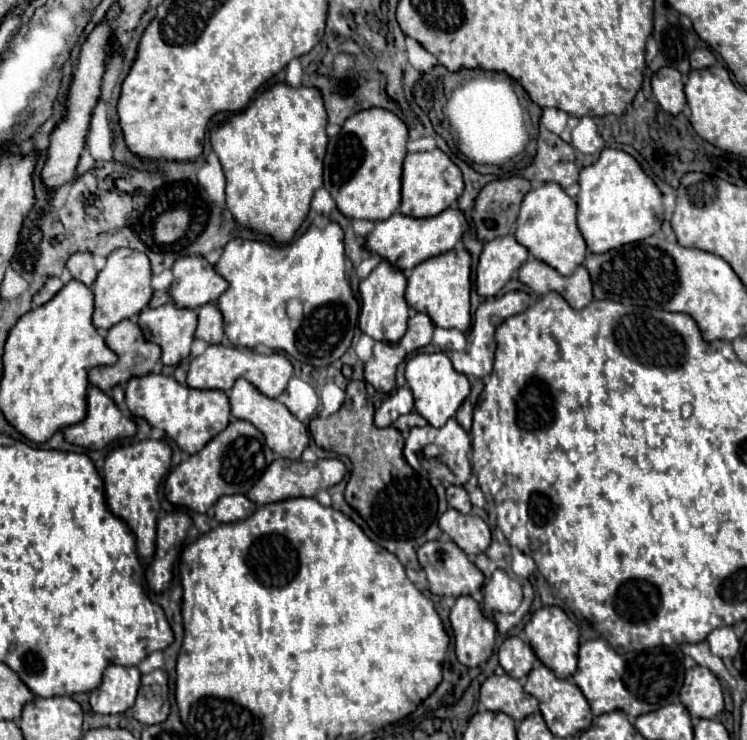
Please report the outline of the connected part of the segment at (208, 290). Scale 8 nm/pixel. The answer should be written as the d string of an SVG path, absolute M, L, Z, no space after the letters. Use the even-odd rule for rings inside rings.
M199 256L179 258L171 270L173 284L169 296L177 308L197 310L203 304L215 304L229 286L215 268Z

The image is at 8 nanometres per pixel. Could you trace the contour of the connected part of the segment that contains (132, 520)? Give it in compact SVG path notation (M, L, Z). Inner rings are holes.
M141 440L137 444L115 448L103 466L105 498L109 510L125 520L137 538L137 552L141 558L151 558L155 554L155 526L159 514L159 482L171 466L171 448L163 440Z

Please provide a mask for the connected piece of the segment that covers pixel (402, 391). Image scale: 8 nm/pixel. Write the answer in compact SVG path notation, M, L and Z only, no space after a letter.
M407 386L397 388L383 404L381 408L375 412L375 424L379 428L387 428L391 426L399 416L409 414L413 410L413 394Z

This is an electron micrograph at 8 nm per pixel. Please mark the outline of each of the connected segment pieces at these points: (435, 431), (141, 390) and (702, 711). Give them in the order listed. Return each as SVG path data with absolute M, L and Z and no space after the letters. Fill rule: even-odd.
M451 418L443 428L433 428L433 426L423 426L423 428L413 428L405 440L405 458L411 464L413 470L419 472L419 462L421 468L423 464L429 464L427 472L435 472L441 480L447 480L451 484L465 484L471 476L471 464L469 464L469 450L471 450L471 440L461 426L457 426L457 420Z
M147 374L143 378L131 378L125 386L125 402L131 416L145 418L153 428L165 430L177 446L189 454L197 454L213 436L217 436L229 424L231 410L229 398L221 390L195 390L181 386L173 376Z
M701 666L687 670L681 688L681 702L693 720L715 718L723 712L723 690L719 680Z

